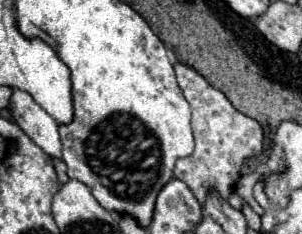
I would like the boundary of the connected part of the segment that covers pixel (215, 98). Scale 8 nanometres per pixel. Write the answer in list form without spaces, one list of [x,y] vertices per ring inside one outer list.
[[[177,62],[175,64],[177,84],[185,94],[185,100],[189,102],[193,110],[191,128],[195,136],[195,150],[191,156],[183,158],[175,166],[175,178],[185,182],[195,198],[203,204],[209,188],[215,188],[223,198],[227,198],[235,182],[239,178],[239,168],[245,158],[257,156],[263,150],[263,130],[261,124],[241,112],[237,112],[231,102],[225,98],[223,92],[211,88],[203,76],[199,76],[193,68]]]

